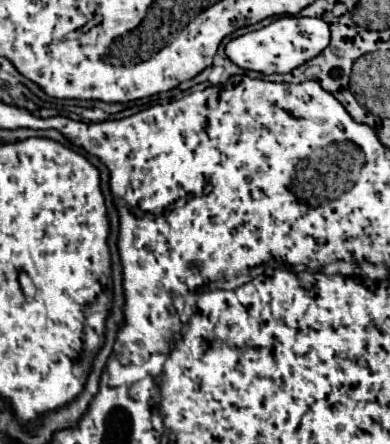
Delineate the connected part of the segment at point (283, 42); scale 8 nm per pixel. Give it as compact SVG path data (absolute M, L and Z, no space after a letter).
M280 17L258 31L250 31L226 45L226 55L246 70L258 73L290 73L302 63L320 55L330 41L330 29L322 19L312 17Z

